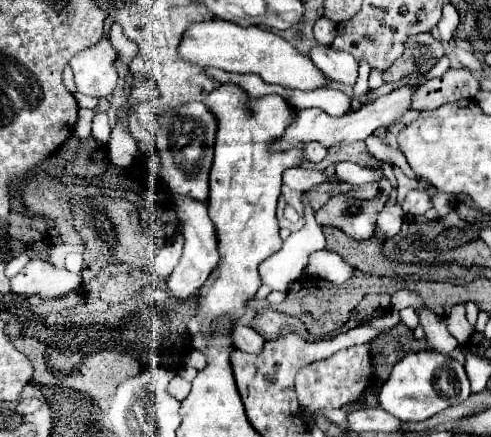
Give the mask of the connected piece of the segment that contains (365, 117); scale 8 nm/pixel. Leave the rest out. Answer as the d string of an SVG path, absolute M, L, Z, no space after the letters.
M414 85L400 87L400 89L396 89L396 91L388 93L388 95L378 97L374 103L370 103L370 105L362 107L360 111L350 113L346 117L332 117L332 115L324 113L322 109L298 111L296 121L286 129L286 133L278 141L276 149L288 149L294 143L306 143L306 141L320 141L324 147L330 147L330 145L334 145L338 141L346 141L346 143L364 141L368 135L374 133L374 129L378 129L378 127L392 127L392 125L396 125L404 117L406 111L410 111L412 91L414 91Z

